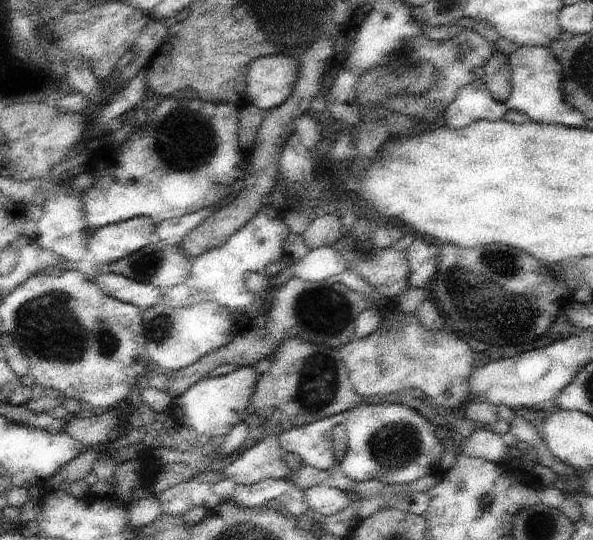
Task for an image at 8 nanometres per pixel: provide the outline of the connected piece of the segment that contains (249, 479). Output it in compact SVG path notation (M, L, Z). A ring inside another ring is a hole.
M268 431L259 442L247 444L246 451L234 462L229 460L220 471L225 479L235 480L237 484L257 484L269 477L289 481L292 470L287 466L278 435Z

